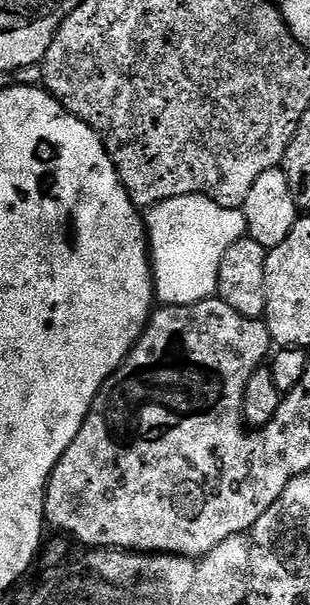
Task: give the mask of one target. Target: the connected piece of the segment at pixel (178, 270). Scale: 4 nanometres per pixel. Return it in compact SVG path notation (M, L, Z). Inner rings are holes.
M200 194L168 198L151 207L146 214L146 237L152 263L154 298L160 306L193 306L216 294L218 268L226 248L247 235L243 209L231 210Z

